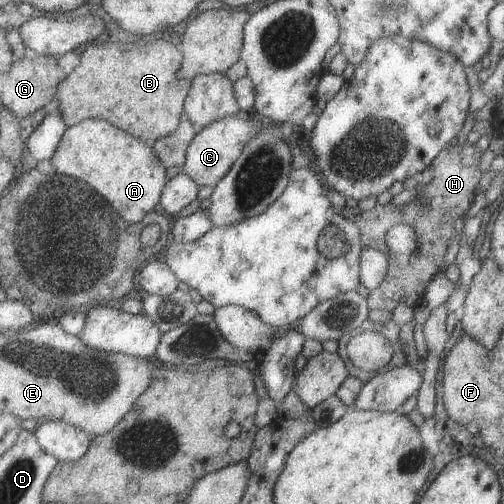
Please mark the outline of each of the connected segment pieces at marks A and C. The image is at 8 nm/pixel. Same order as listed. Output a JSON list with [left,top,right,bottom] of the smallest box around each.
[[51,119,170,223],[184,116,260,187]]

